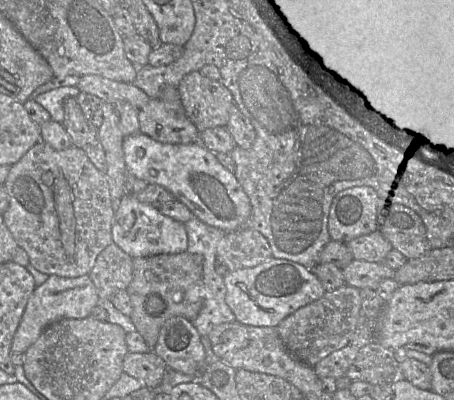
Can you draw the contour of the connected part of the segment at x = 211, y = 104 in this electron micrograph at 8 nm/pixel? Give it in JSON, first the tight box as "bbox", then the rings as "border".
{"bbox":[177,71,235,132],"border":[[[194,71],[181,80],[177,90],[185,115],[199,132],[227,125],[235,103],[220,81]]]}

